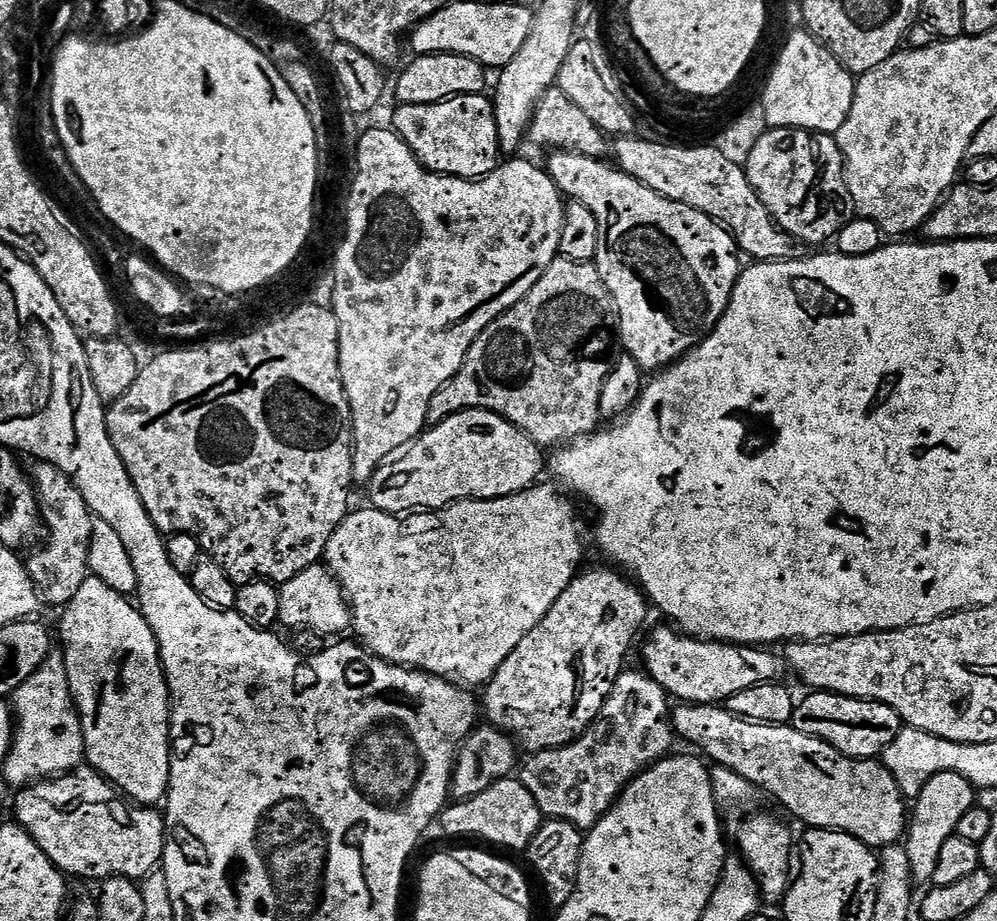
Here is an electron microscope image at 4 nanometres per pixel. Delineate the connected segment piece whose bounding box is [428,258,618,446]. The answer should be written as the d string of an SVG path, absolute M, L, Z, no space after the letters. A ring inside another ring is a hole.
M557 258L517 304L510 306L510 310L478 334L458 374L430 398L428 424L440 424L468 408L487 408L489 412L505 416L541 446L560 446L580 436L588 436L602 424L602 388L616 365L618 356L612 353L612 347L617 344L616 307L595 263Z

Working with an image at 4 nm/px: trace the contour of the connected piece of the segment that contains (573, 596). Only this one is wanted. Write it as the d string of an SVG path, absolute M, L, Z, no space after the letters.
M603 566L604 568L592 568L581 571L570 582L570 586L566 586L566 590L558 598L558 602L554 602L554 606L550 606L550 610L546 614L546 618L542 618L542 622L538 622L538 626L534 626L534 630L530 630L530 634L526 634L526 638L522 638L522 642L518 642L518 646L514 646L514 650L510 654L510 658L506 658L506 662L502 662L502 666L492 675L492 679L488 681L483 689L484 700L482 696L482 712L486 714L485 720L491 727L498 728L502 732L507 732L509 736L518 741L521 749L525 748L525 753L535 754L544 752L548 748L565 748L567 744L572 743L573 739L592 727L592 723L599 716L600 711L604 709L604 704L608 700L608 695L614 690L616 679L620 677L620 673L625 671L626 664L624 659L628 656L628 651L632 648L632 643L636 640L636 635L640 632L640 627L648 620L648 612L650 613L650 601L643 591L623 571L617 570L612 566Z

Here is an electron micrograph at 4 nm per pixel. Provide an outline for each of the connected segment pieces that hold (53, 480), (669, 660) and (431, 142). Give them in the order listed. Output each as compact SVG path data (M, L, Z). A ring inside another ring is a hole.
M43 462L35 465L34 483L42 507L42 518L48 524L48 545L41 552L27 557L28 572L36 584L36 591L45 601L59 606L67 606L78 594L82 582L90 578L88 559L92 545L92 525L94 517L86 498L78 486L62 470Z
M675 627L656 628L644 644L644 660L648 675L662 686L669 697L686 704L714 704L727 702L731 696L750 686L779 681L786 664L775 656L775 651L764 646L721 644L686 636Z
M484 94L456 96L440 104L422 106L400 104L390 124L428 171L463 180L479 180L502 163L496 109L493 101L486 97Z

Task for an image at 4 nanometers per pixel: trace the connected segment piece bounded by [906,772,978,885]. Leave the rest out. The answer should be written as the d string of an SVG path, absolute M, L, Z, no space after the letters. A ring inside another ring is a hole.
M953 772L934 774L934 778L930 778L919 796L915 797L916 809L911 809L910 823L906 829L906 847L910 854L912 878L917 885L927 885L931 881L943 843L956 835L956 827L958 822L962 822L962 814L973 808L977 800L977 789L973 788L969 780Z

